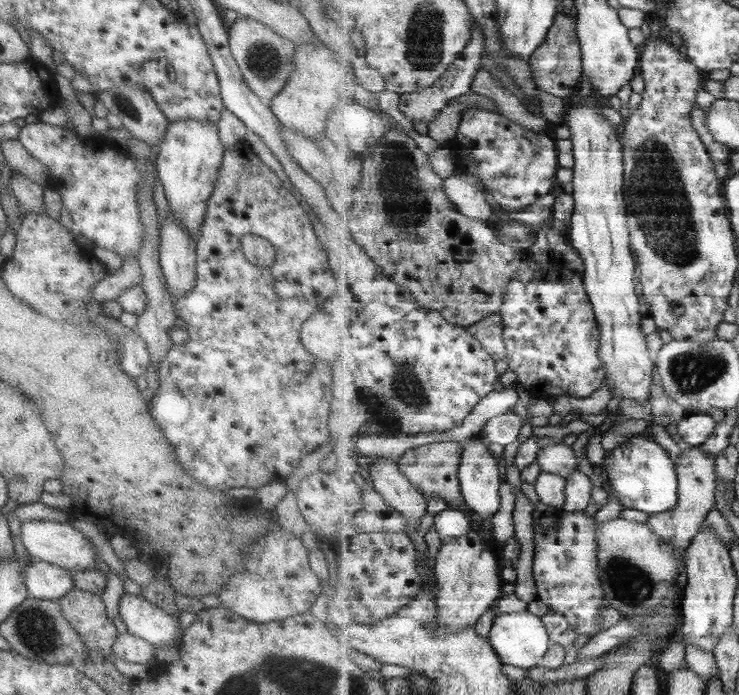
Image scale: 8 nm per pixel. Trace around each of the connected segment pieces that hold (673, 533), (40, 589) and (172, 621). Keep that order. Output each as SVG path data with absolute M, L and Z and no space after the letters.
M702 447L683 450L677 466L680 476L679 506L661 515L652 515L648 523L652 530L660 534L668 544L678 546L678 550L684 552L684 550L689 550L689 546L692 546L694 538L702 531L708 514L716 507L716 496L719 496L719 476L717 460L710 457L710 453L704 451Z
M34 560L22 568L28 597L60 600L74 588L72 572L44 561Z
M125 593L120 600L117 616L122 618L129 634L155 646L181 642L185 632L176 615L170 615L142 595Z

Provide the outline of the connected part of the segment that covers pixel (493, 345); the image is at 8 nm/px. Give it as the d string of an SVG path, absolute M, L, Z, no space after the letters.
M501 312L492 314L473 327L468 327L468 330L487 347L494 359L499 361L508 357L508 346L506 346L506 338L504 338L506 328Z

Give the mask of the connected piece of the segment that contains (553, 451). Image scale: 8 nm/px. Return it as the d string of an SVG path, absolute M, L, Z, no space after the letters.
M563 442L544 447L540 452L539 462L544 471L564 476L564 478L574 474L580 466L580 458L576 457L572 446L566 446Z

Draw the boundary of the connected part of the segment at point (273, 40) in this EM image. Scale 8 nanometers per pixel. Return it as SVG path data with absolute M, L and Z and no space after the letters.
M239 18L230 26L229 45L246 84L256 96L269 103L288 82L294 71L296 44L276 34L264 24L248 18Z

